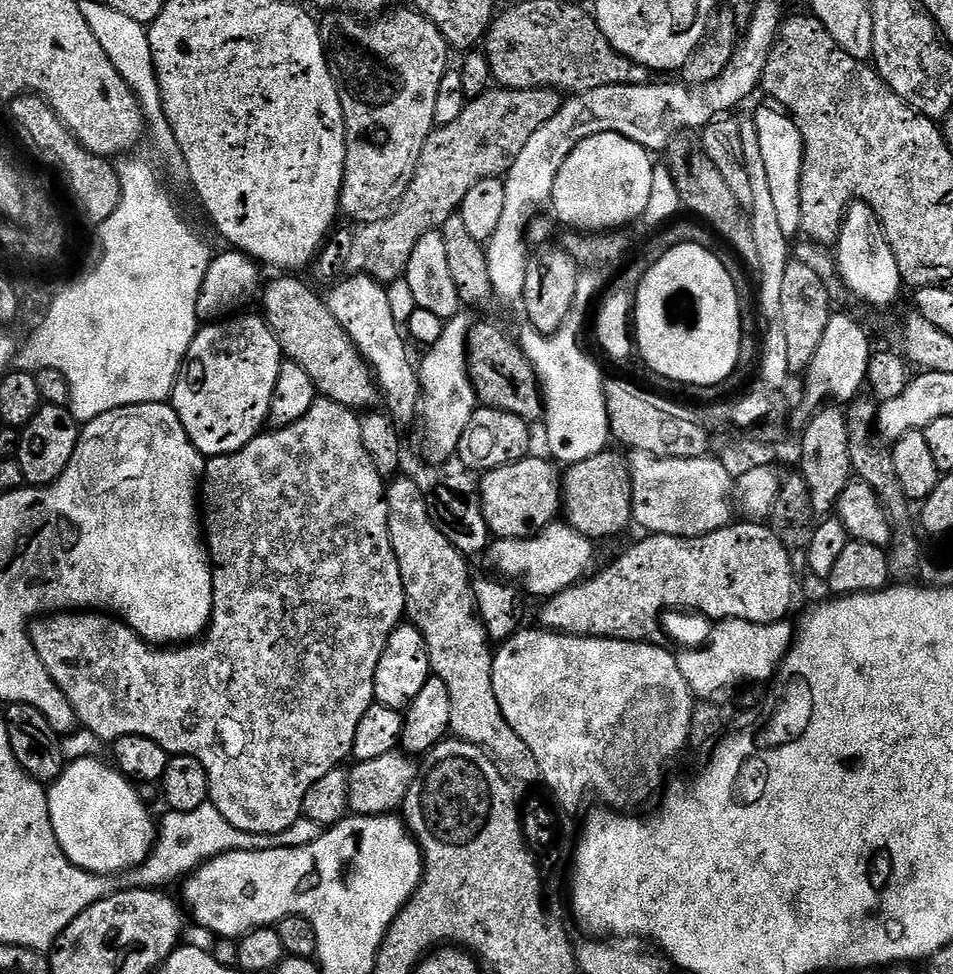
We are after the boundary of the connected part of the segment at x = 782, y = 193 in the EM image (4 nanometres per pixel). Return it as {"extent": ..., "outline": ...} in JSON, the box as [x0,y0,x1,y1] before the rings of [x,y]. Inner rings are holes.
{"extent":[754,107,804,238],"outline":[[[775,107],[772,108],[758,109],[757,112],[754,112],[754,119],[758,130],[758,139],[761,142],[763,161],[766,162],[771,197],[774,198],[775,209],[778,210],[779,225],[782,226],[782,231],[786,236],[796,238],[801,235],[800,179],[802,178],[802,162],[804,161],[804,143],[802,142],[802,134],[795,122],[792,121],[792,117]]]}

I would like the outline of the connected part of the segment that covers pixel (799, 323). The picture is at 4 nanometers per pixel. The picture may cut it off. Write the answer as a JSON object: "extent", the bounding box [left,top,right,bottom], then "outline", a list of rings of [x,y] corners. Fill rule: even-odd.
{"extent":[782,258,834,374],"outline":[[[792,258],[786,266],[786,274],[783,275],[782,305],[789,370],[792,374],[807,373],[810,362],[814,362],[814,354],[818,354],[818,345],[822,343],[826,322],[830,322],[834,314],[834,301],[822,278],[818,278],[818,274],[814,274],[814,270],[806,266],[806,262]]]}

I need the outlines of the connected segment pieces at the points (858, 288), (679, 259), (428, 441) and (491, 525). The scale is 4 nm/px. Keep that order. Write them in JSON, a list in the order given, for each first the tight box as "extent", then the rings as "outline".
[{"extent":[834,202,902,308],"outline":[[[853,202],[848,205],[834,255],[840,269],[840,277],[844,279],[844,287],[851,295],[853,292],[858,299],[865,300],[876,308],[884,308],[899,298],[902,281],[896,255],[884,237],[884,228],[879,218],[869,204]]]},{"extent":[634,244,740,389],"outline":[[[701,244],[674,246],[674,250],[662,254],[662,258],[658,258],[658,262],[652,264],[652,269],[646,274],[646,278],[642,278],[642,286],[636,291],[634,344],[638,349],[638,356],[641,356],[658,375],[665,376],[676,384],[692,384],[693,389],[721,384],[726,378],[730,378],[730,374],[736,371],[740,363],[740,334],[740,299],[736,283],[732,281],[730,274],[726,274],[726,266],[722,266],[715,252],[706,250]]]},{"extent":[418,314,478,460],"outline":[[[461,314],[447,321],[442,330],[442,334],[438,338],[438,342],[434,342],[427,349],[428,352],[424,356],[424,361],[419,361],[418,375],[420,378],[420,407],[422,420],[424,416],[424,444],[428,447],[428,456],[432,460],[444,460],[447,456],[450,458],[456,456],[456,447],[462,438],[462,434],[466,434],[466,426],[470,422],[470,418],[476,413],[478,401],[476,391],[472,385],[472,379],[468,377],[468,331],[472,329],[474,323],[473,317],[467,314]]]},{"extent":[479,454,562,540],"outline":[[[529,454],[523,460],[483,473],[479,477],[480,509],[489,533],[497,540],[536,536],[562,512],[562,472],[551,459]]]}]

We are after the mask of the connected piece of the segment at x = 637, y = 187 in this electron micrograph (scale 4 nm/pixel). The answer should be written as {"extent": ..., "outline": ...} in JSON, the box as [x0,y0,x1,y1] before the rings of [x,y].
{"extent":[550,132,653,234],"outline":[[[617,132],[594,134],[578,142],[554,178],[550,208],[556,211],[555,219],[580,234],[608,234],[631,220],[639,221],[650,206],[653,167],[648,149]]]}

